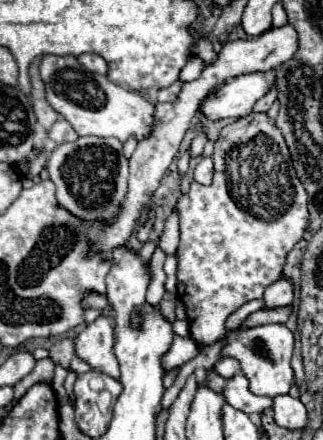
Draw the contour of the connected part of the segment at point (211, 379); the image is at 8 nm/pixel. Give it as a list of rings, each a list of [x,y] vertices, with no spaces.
[[[213,368],[207,370],[203,382],[203,386],[207,386],[209,390],[225,396],[225,402],[231,404],[237,410],[243,410],[247,414],[261,414],[265,408],[269,408],[273,404],[271,398],[265,396],[255,396],[249,392],[247,388],[247,378],[243,374],[235,374],[231,378],[223,378],[219,376]]]

